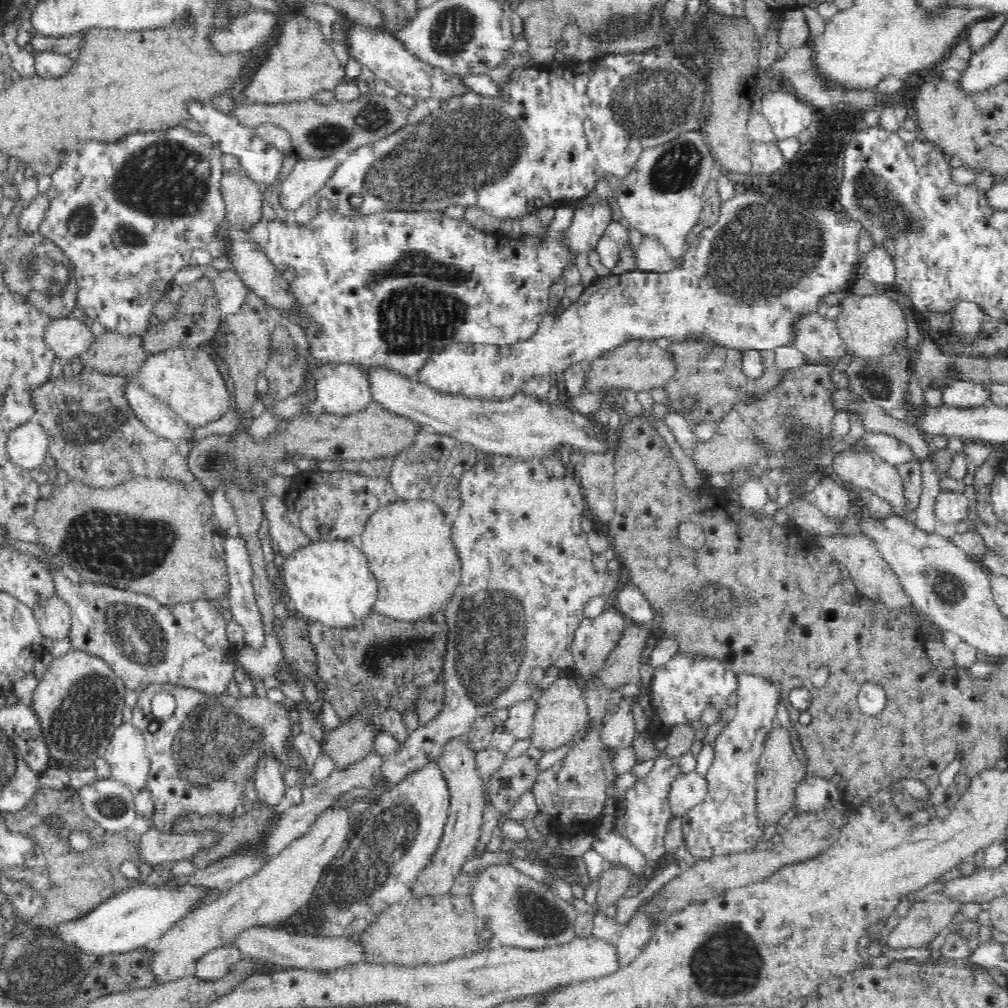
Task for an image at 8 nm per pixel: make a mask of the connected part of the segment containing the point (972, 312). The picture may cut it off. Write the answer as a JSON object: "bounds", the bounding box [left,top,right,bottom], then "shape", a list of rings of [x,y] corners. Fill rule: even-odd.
{"bounds":[943,300,985,340],"shape":[[[961,300],[953,312],[953,326],[943,335],[952,339],[974,340],[982,328],[985,315],[982,307],[974,301]]]}

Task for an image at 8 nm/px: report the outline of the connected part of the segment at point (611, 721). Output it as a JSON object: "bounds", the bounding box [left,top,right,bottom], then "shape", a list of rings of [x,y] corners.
{"bounds":[597,697,635,750],"shape":[[[623,697],[622,702],[607,716],[605,723],[599,728],[597,738],[608,750],[617,750],[630,747],[635,733],[632,698]]]}

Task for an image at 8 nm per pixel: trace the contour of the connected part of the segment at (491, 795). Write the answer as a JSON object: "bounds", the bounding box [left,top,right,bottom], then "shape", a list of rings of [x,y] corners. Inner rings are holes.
{"bounds":[485,753,539,813],"shape":[[[522,753],[504,762],[501,769],[486,784],[485,796],[500,813],[513,809],[519,797],[533,786],[539,775],[538,760]]]}

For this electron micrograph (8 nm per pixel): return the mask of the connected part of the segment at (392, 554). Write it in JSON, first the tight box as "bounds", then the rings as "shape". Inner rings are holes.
{"bounds":[361,498,462,621],"shape":[[[396,498],[381,506],[367,520],[361,536],[361,549],[368,557],[368,565],[378,578],[378,600],[376,613],[402,619],[402,621],[417,621],[423,616],[443,610],[448,601],[459,590],[462,574],[462,561],[452,539],[450,518],[436,501],[422,498]]]}

